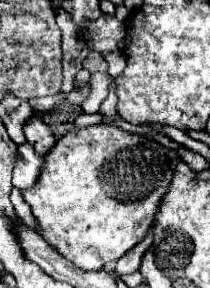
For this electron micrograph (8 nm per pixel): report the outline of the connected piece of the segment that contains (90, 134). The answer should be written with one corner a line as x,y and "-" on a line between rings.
93,125
71,131
53,145
45,157
39,183
35,189
23,191
23,197
31,205
43,239
51,247
55,247
75,267
83,271
99,271
105,265
115,263
147,235
161,205
161,197
169,189
177,161
181,161
179,149
163,147
155,139
129,133
115,125

